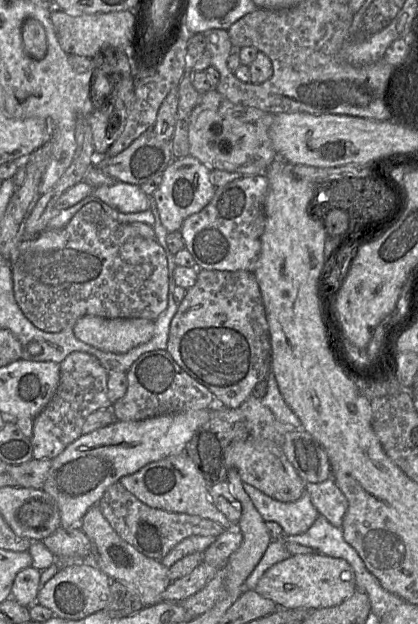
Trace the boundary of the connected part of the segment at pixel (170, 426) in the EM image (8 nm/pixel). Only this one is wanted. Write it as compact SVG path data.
M212 409L175 415L162 415L138 421L116 420L109 426L80 436L52 465L43 490L57 502L61 526L81 527L86 512L96 505L105 491L124 476L132 475L145 465L185 452L188 442L211 416Z

